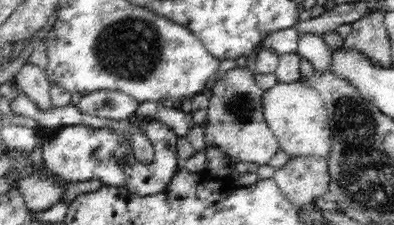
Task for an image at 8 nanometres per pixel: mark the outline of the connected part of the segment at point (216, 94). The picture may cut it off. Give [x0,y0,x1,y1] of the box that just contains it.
[202,67,278,166]

